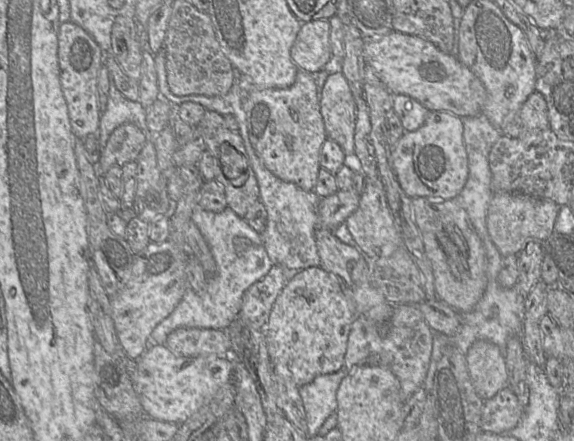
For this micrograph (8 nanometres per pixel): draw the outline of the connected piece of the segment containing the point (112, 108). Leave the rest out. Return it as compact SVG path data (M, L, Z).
M110 80L110 89L106 109L101 113L98 143L104 148L110 134L119 126L132 123L148 133L145 108L139 101L130 101L125 98Z

